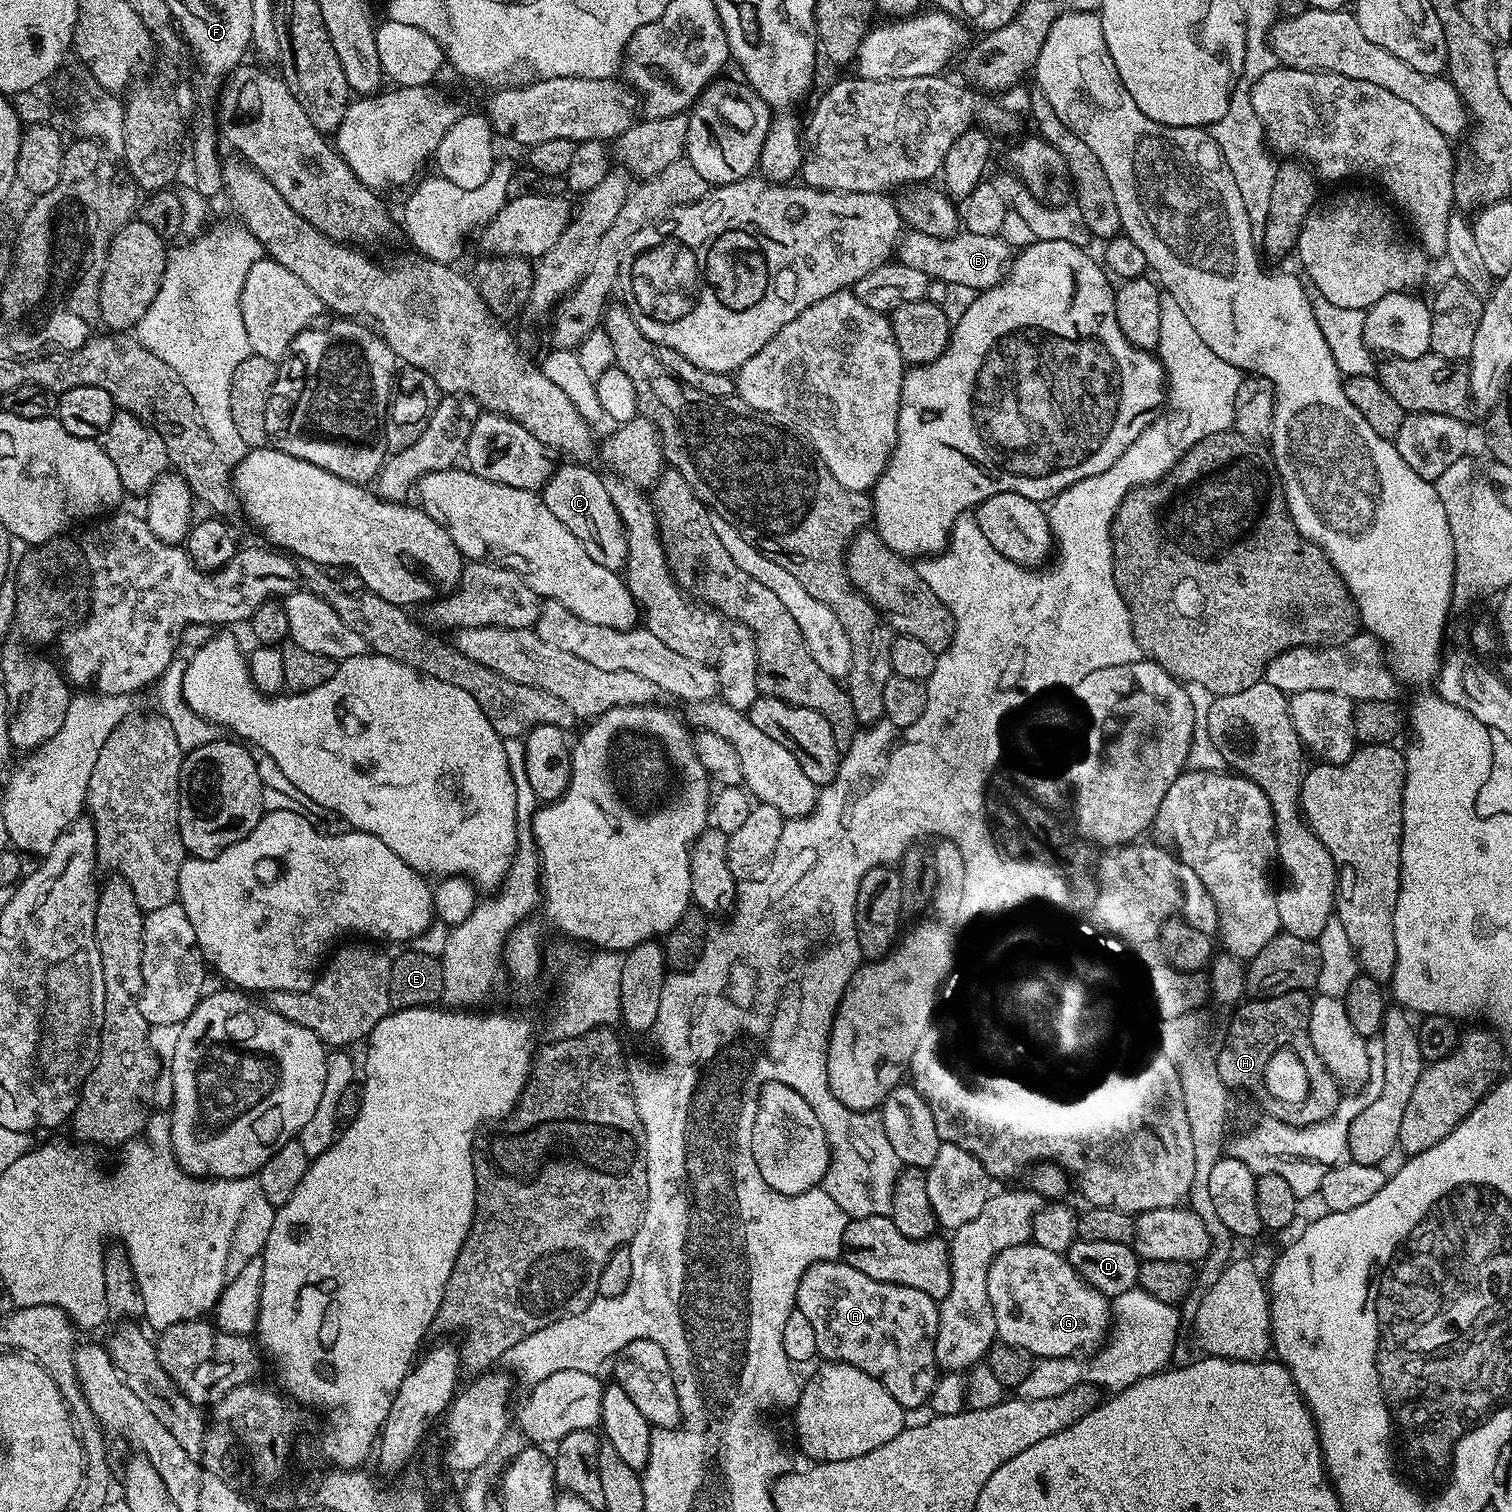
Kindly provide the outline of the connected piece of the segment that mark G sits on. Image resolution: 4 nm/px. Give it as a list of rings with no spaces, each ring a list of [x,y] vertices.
[[[1031,1242],[1007,1248],[994,1258],[986,1278],[986,1290],[994,1310],[999,1343],[1026,1350],[1034,1358],[1072,1358],[1078,1354],[1078,1346],[1083,1346],[1085,1350],[1099,1349],[1098,1336],[1107,1337],[1113,1323],[1109,1297],[1082,1283],[1079,1274],[1068,1265],[1061,1253],[1042,1250],[1042,1246]]]

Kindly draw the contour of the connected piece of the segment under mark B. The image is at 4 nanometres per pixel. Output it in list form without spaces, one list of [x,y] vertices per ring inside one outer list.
[[[908,230],[898,241],[898,260],[906,266],[914,266],[914,270],[922,270],[922,274],[941,284],[970,286],[977,290],[993,288],[1004,279],[1014,255],[1002,237],[1000,234],[970,234],[963,230],[957,231],[955,236],[931,236]]]

